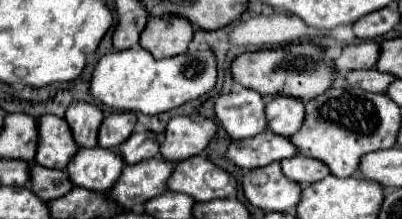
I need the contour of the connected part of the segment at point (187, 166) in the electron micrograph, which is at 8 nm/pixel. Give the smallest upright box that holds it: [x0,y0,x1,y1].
[169,157,237,201]

